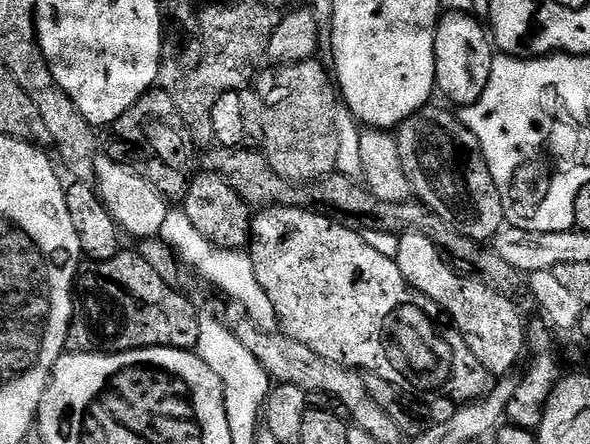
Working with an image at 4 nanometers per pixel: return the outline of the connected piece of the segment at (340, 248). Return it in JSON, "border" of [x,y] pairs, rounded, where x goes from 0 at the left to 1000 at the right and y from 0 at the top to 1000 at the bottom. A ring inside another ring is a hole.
{"border":[[[451,464],[437,471],[427,484],[419,570],[422,583],[429,588],[432,631],[439,631],[439,642],[446,646],[446,658],[453,658],[453,669],[458,671],[459,687],[466,694],[466,725],[468,732],[476,732],[471,734],[475,750],[485,752],[493,766],[507,766],[507,775],[520,775],[520,784],[527,784],[527,793],[541,793],[541,802],[547,802],[547,811],[575,815],[595,833],[642,847],[649,856],[669,865],[669,874],[676,874],[686,887],[702,892],[727,887],[729,899],[756,896],[776,910],[807,905],[820,896],[832,869],[832,845],[825,838],[825,829],[819,829],[819,820],[812,820],[812,811],[805,811],[798,784],[792,784],[788,759],[775,745],[773,734],[761,723],[746,689],[737,687],[724,667],[717,667],[717,658],[710,658],[703,649],[697,649],[697,640],[690,640],[683,613],[676,613],[671,588],[661,574],[658,581],[649,565],[637,563],[617,534],[624,536],[617,525],[575,505],[559,491],[556,480],[539,477],[532,471],[515,473],[510,464]]]}

